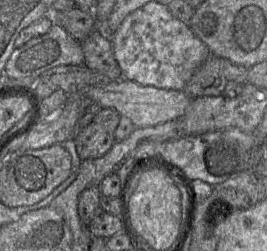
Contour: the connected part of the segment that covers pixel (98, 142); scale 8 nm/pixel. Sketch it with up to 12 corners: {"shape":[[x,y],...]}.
{"shape":[[100,109],[74,137],[81,161],[113,146],[120,115]]}

